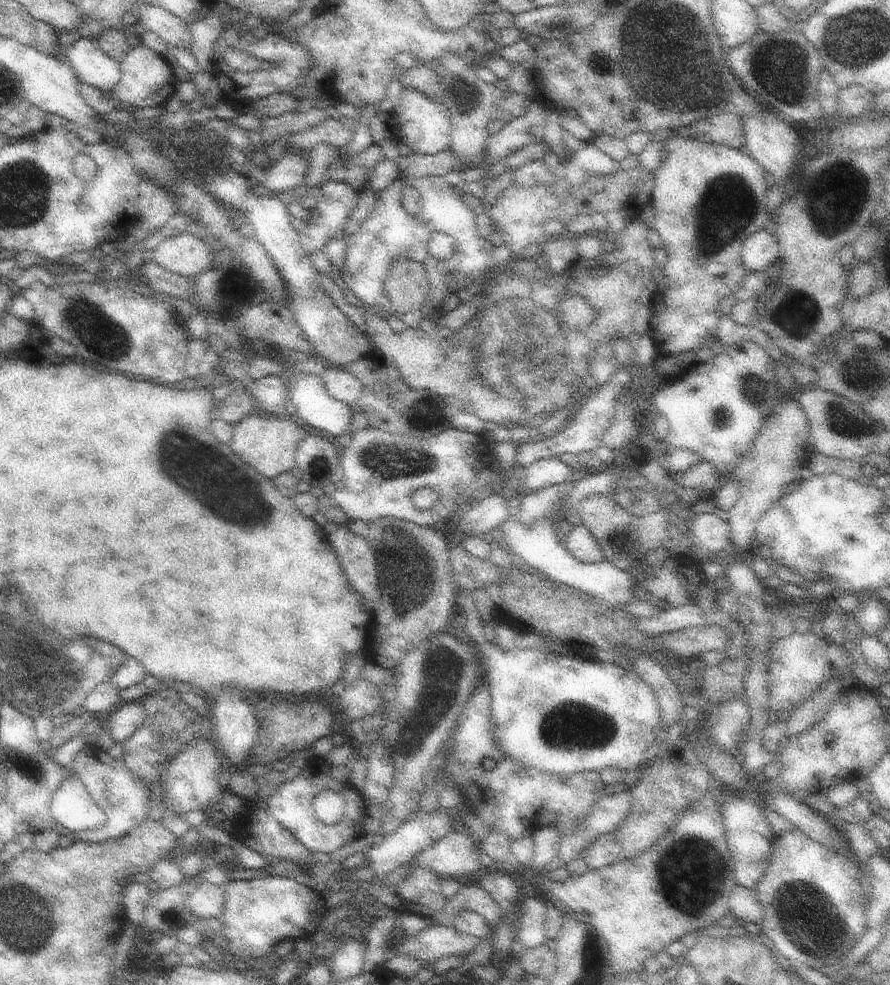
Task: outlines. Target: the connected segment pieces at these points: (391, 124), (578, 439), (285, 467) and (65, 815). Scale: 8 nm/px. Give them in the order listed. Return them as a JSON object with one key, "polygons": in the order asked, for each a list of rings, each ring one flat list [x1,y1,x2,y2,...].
{"polygons":[[[403,88,401,96,395,100,395,108,389,112,387,128,393,134,397,142,411,148,413,154,423,156,435,156,439,152,445,152,449,148,449,134,451,134,451,120,449,112,443,108,443,104,435,104,425,94,417,92,415,88]],[[619,366,619,370,615,372,615,376,613,376,605,386,591,390,589,396,575,406,573,418,567,420,567,426,563,428,563,432,545,436,545,440,541,440,541,442,517,444,517,466,527,468,529,464,533,464,533,462,537,462,537,460,559,458,559,456,563,456,563,454,587,458,587,456,591,456,593,452,597,452,597,450,603,446,603,436,609,432,611,422,613,422,613,418,615,418,615,408,617,408,619,396,621,396,621,392,625,390,623,386,629,386,629,372]],[[251,414,243,418,235,430,231,440,231,452,239,456,241,462,257,470,263,478,277,478,285,472,295,472,295,454,299,442,307,436,309,428,303,426,297,418,287,416,275,416,275,418,259,418,257,414]],[[75,776,65,778,55,790,51,802,51,816,59,826,75,834,103,828,107,818,97,808,97,804,89,800,87,790]]]}

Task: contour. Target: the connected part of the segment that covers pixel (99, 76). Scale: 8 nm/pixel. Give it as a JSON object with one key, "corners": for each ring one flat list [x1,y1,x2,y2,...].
{"corners":[[89,36,79,38,73,46,65,48,63,58,71,64,79,82,93,86,99,92,109,92,121,80,119,62,105,54]]}

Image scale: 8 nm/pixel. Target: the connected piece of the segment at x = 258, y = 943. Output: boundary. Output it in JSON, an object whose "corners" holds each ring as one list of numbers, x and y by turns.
{"corners":[[267,876,229,882,225,886,225,904,219,918,223,924,221,940,229,942,221,946,221,956,225,956,223,964,229,964,229,960,241,960,243,964,249,964,253,958,269,956,273,946,279,942,309,940,319,930,325,914,325,898,297,880]]}

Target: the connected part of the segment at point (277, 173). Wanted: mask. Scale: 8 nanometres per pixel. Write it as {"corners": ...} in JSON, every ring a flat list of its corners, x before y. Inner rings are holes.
{"corners":[[285,148,285,154,281,156,281,160,265,168,267,174,263,180,263,188,277,192,281,196,285,196,291,190,301,192,305,188,307,170,309,170,307,158,301,152,291,152,289,148]]}

